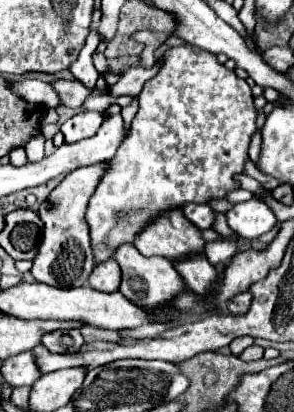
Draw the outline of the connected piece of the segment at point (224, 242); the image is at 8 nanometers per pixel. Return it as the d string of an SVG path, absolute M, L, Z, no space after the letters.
M218 235L216 241L208 241L204 245L204 255L208 257L208 261L212 265L228 261L230 257L234 257L236 251L238 251L238 237L222 237L222 235Z

